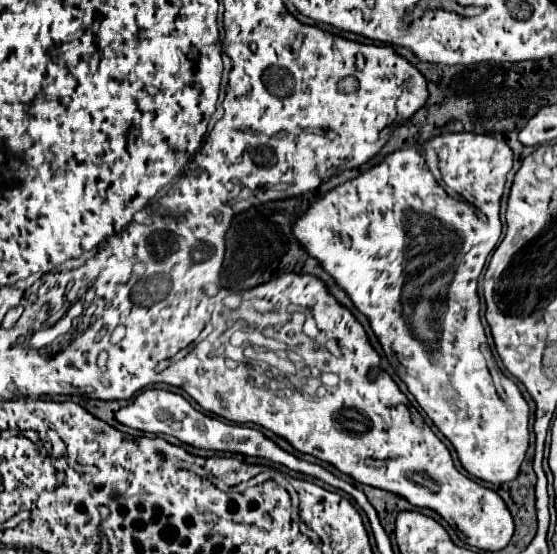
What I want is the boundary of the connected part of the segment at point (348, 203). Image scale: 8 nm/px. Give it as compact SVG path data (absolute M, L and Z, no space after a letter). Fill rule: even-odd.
M467 131L441 133L427 143L427 149L395 149L379 165L327 191L291 227L307 255L321 263L369 319L391 367L437 429L451 441L465 471L493 485L517 479L529 447L529 405L519 387L501 375L507 401L501 401L493 387L489 371L498 366L479 319L477 295L477 279L485 259L501 237L499 207L511 167L513 151L503 141ZM427 151L433 151L433 163L427 161ZM445 381L453 385L453 397L443 395L441 385Z

